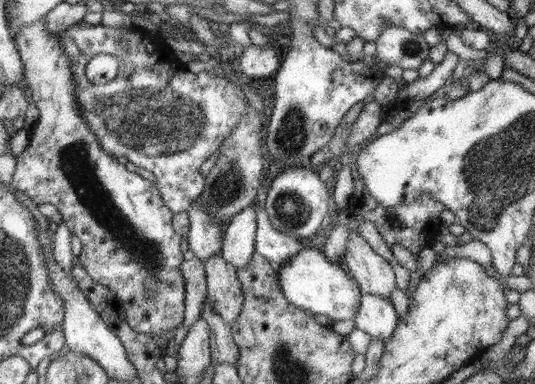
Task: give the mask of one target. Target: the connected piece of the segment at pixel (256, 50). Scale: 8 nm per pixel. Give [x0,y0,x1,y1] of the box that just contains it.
[234,43,280,80]

